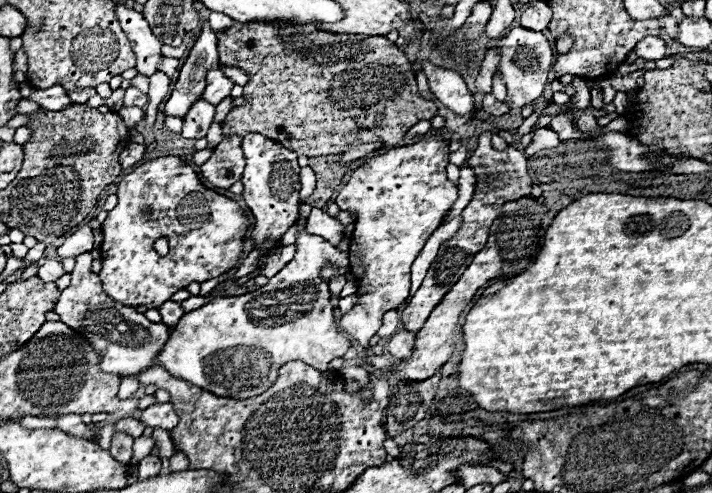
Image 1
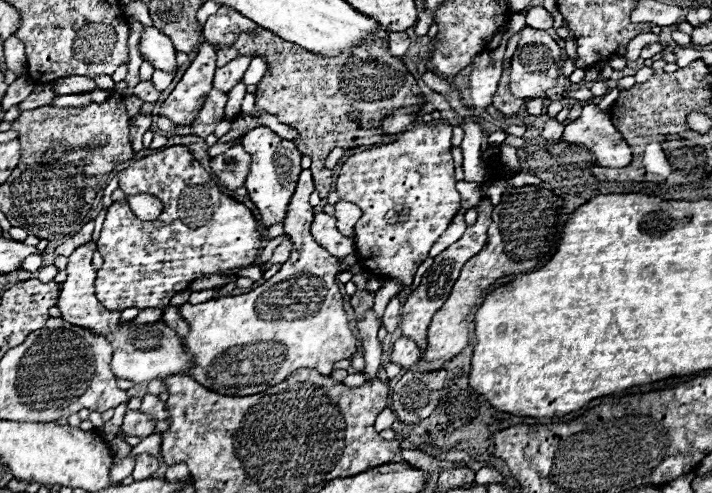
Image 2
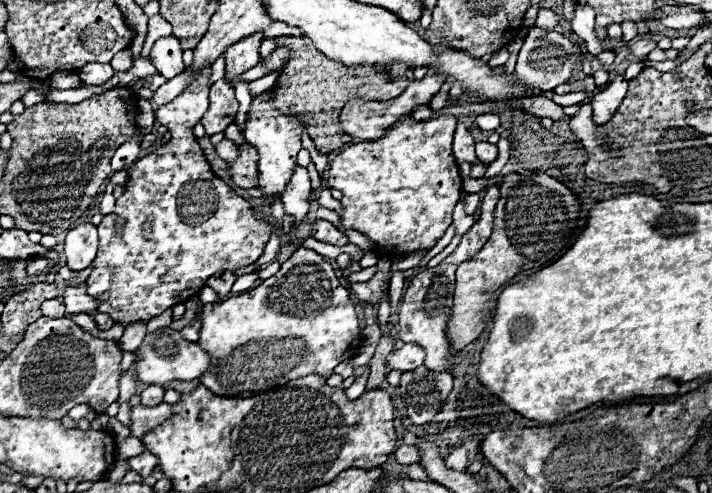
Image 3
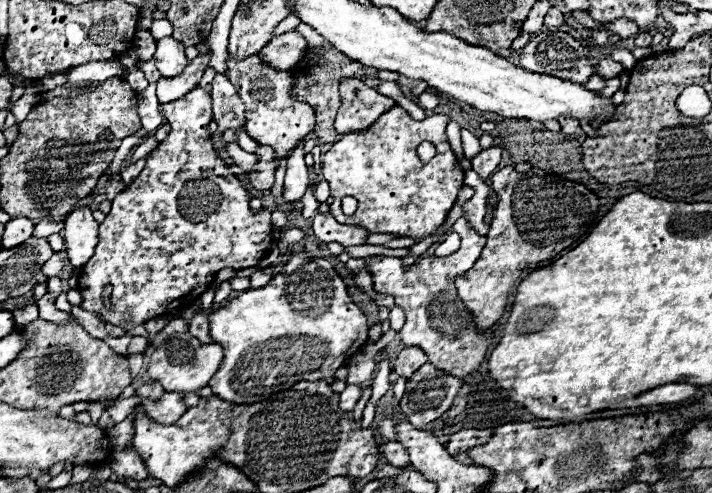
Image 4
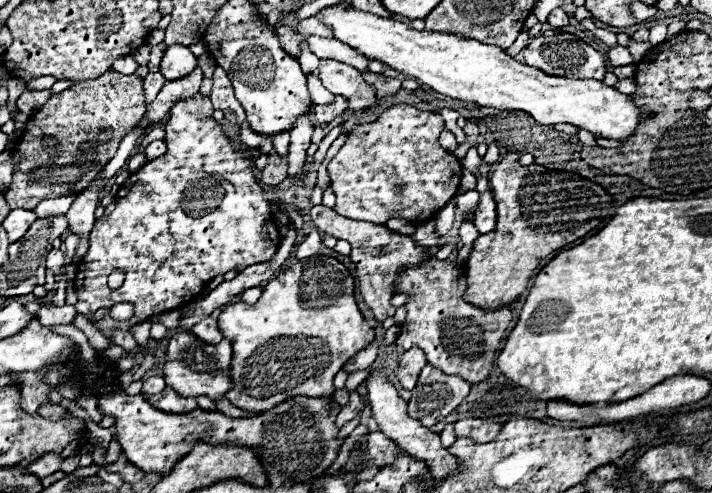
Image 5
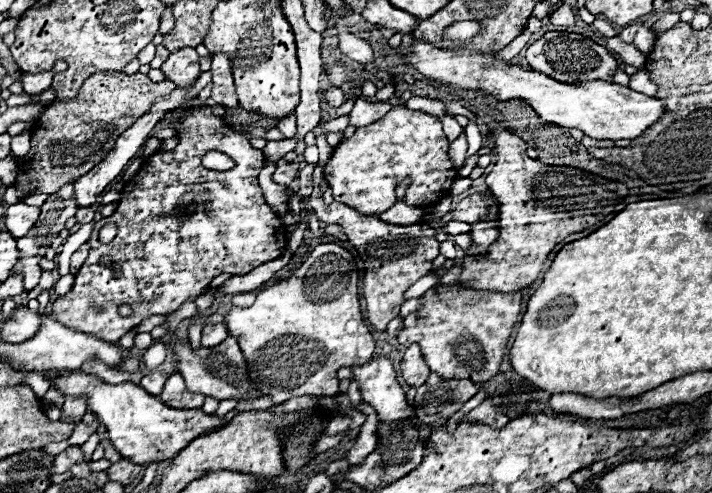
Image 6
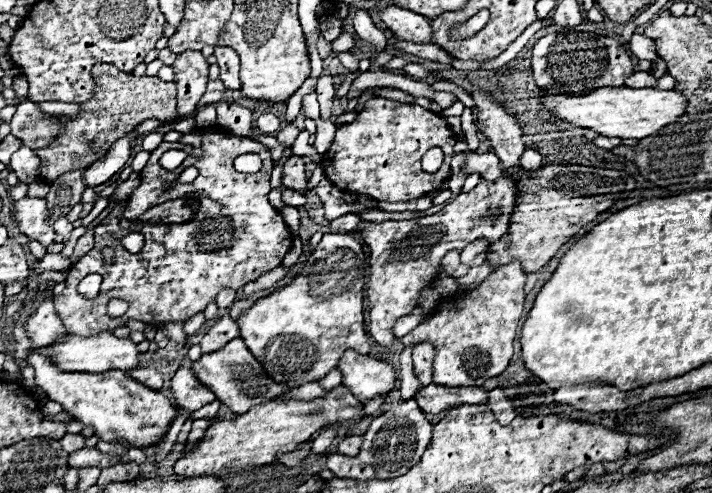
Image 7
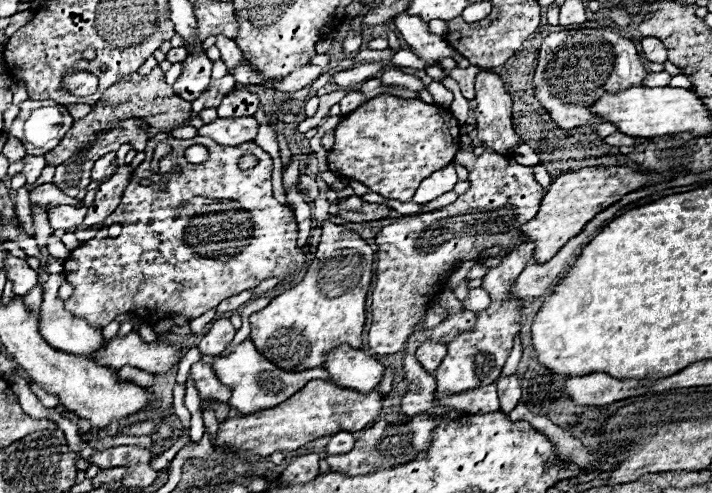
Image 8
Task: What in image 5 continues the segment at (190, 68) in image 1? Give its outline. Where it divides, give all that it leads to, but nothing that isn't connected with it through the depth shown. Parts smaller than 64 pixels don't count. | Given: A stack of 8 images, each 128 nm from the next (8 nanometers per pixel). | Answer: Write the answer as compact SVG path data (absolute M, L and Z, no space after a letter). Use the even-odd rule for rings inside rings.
M194 94L194 98L188 98L186 102L178 102L170 110L168 124L166 124L166 146L168 150L142 166L138 172L134 172L118 192L128 192L126 196L116 200L116 208L110 216L104 216L102 220L96 220L92 232L90 232L90 248L88 254L82 258L78 266L78 274L74 278L74 288L78 294L76 312L84 316L92 316L98 308L110 308L116 302L128 302L134 304L134 316L128 322L112 320L110 316L104 316L102 320L94 322L94 326L100 332L110 330L130 330L134 324L140 324L148 320L150 316L178 310L182 304L190 302L194 296L198 296L206 284L226 272L242 272L244 268L268 262L276 254L280 246L280 234L272 216L270 202L264 198L262 188L258 186L254 178L252 160L244 156L242 150L234 150L230 140L222 134L220 124L212 118L212 102L208 96ZM222 180L232 184L232 190L224 190ZM200 206L216 206L212 212L204 212L204 216L190 216L190 214L202 214ZM120 268L126 278L124 284L118 290L110 290L106 286L108 276Z

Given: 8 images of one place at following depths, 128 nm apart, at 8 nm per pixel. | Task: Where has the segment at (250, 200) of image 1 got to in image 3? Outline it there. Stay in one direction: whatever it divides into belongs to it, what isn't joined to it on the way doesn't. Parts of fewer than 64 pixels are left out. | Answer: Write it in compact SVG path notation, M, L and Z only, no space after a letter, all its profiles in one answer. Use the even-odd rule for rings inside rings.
M270 90L262 92L260 96L256 96L250 104L250 112L248 112L248 122L246 122L246 144L254 146L258 150L258 186L264 194L266 204L272 204L276 198L282 198L286 184L290 182L292 174L294 174L294 166L296 164L296 156L302 148L298 134L304 130L306 126L302 126L302 122L294 116L284 116L280 112L274 110L272 106L272 96Z

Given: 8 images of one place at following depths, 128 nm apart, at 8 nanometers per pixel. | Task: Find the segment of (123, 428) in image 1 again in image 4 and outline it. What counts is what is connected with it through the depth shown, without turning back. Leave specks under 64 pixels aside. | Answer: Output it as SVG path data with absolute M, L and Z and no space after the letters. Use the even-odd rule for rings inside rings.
M164 394L160 400L144 400L140 404L144 414L158 424L174 424L188 406L184 406L180 394Z

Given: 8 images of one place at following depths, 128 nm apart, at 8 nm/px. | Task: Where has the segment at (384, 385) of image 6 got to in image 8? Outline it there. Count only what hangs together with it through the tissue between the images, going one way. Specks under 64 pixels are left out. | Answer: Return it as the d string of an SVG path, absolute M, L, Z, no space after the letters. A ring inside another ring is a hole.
M346 344L326 354L324 368L330 372L332 382L338 382L338 386L350 386L350 390L362 392L378 388L384 376L384 366L374 356Z

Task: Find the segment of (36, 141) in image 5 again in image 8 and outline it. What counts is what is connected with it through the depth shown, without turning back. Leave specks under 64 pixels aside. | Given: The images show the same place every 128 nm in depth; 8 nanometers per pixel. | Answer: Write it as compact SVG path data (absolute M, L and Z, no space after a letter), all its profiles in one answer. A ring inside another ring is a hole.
M154 68L148 76L130 74L126 78L120 78L118 82L114 82L102 94L102 98L92 106L90 114L76 120L72 130L66 134L66 138L62 138L62 142L54 150L50 150L44 158L46 158L48 166L58 166L60 162L66 162L70 156L74 156L76 152L86 148L86 142L90 142L90 138L94 134L100 134L102 130L110 130L110 126L116 126L130 118L144 118L144 120L148 120L148 124L152 128L172 130L172 128L186 124L190 120L190 116L192 116L190 102L186 102L174 94L172 86L164 82L164 72L160 68Z

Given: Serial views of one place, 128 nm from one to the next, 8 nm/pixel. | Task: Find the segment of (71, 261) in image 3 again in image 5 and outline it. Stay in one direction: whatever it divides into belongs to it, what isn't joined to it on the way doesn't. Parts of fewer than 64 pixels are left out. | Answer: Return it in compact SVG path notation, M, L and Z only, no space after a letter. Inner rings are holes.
M88 186L86 190L82 190L80 194L76 194L76 202L72 204L72 208L68 210L66 218L68 218L68 228L70 228L70 234L78 234L80 236L80 242L78 242L78 248L76 248L76 256L74 256L74 262L80 262L80 258L86 256L86 250L88 250L88 234L96 222L94 218L94 210L98 206L98 192L102 188L92 188Z

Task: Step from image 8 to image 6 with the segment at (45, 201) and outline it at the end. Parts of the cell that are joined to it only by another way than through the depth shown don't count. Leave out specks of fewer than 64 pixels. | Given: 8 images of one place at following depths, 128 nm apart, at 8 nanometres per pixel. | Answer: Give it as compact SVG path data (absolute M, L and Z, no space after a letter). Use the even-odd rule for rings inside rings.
M18 202L18 204L12 204L6 208L4 224L14 238L22 238L36 224L38 214L40 214L38 208L28 206L24 202Z

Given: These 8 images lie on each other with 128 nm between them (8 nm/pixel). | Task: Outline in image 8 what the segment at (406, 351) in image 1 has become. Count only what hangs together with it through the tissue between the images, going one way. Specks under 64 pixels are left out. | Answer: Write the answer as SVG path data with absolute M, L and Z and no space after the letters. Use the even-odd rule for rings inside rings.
M422 342L416 350L416 358L428 374L434 374L444 356L446 356L446 346L440 342Z

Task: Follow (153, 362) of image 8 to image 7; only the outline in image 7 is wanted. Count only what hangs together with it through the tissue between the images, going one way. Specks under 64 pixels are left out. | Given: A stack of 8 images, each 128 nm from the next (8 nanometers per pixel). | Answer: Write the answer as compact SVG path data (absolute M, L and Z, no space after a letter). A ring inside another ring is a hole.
M102 332L102 334L90 336L90 338L80 338L80 336L70 334L66 338L52 342L50 346L42 346L38 350L42 350L42 354L46 354L60 370L66 370L66 372L90 372L90 374L102 374L106 370L128 372L140 364L140 352L136 350L136 344L128 338L126 340L116 338L110 332Z

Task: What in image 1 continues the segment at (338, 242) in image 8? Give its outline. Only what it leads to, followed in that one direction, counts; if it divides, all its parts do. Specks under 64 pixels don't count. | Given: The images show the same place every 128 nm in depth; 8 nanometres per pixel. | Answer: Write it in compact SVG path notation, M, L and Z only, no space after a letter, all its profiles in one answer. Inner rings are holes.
M308 166L300 168L300 184L302 184L300 198L304 200L304 198L308 198L308 196L314 192L314 188L316 188L316 178L314 178L312 168L308 168ZM298 220L298 230L300 236L296 240L296 256L292 262L286 264L270 282L262 288L258 288L258 298L256 290L242 294L242 296L218 296L212 298L208 304L186 312L178 326L172 328L170 338L166 346L160 350L156 364L168 370L172 376L182 378L192 382L194 386L214 392L216 396L228 396L234 400L246 400L250 396L258 396L264 390L268 390L278 374L278 368L290 360L302 360L304 364L326 372L328 362L334 358L342 358L348 348L350 348L350 338L334 324L332 316L332 302L330 302L330 292L328 284L320 278L320 270L326 262L350 268L348 264L348 254L338 252L330 242L318 236L306 234L306 220Z

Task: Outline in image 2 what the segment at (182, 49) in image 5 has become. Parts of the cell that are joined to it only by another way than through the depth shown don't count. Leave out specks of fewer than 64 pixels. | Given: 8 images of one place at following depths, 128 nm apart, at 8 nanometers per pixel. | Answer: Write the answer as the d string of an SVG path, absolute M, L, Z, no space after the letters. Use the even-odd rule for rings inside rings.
M144 26L138 50L144 60L148 60L156 70L176 72L176 50L166 34L152 26Z

